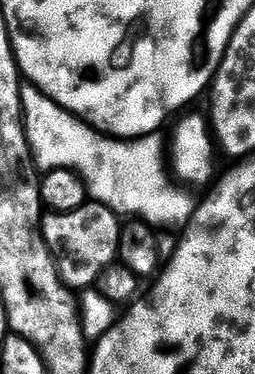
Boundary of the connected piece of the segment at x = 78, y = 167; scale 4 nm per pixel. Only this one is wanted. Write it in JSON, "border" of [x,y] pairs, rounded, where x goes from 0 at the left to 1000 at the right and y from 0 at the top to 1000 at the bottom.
{"border":[[[106,219],[78,230],[78,291],[94,297],[94,356],[110,364],[110,388],[125,404],[137,447],[157,455],[263,449],[298,463],[329,511],[380,545],[412,545],[459,572],[502,583],[545,583],[612,615],[706,615],[749,588],[761,535],[749,535],[702,500],[682,503],[655,481],[627,433],[627,364],[537,364],[529,374],[475,374],[412,364],[302,310],[227,283],[176,246],[157,246]]]}

